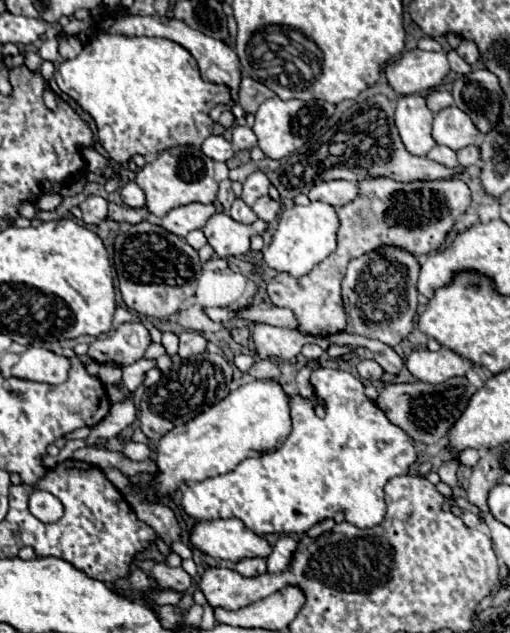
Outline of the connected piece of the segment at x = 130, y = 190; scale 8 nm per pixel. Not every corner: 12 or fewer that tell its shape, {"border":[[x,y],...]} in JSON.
{"border":[[135,182],[121,186],[123,204],[145,206],[145,192]]}

